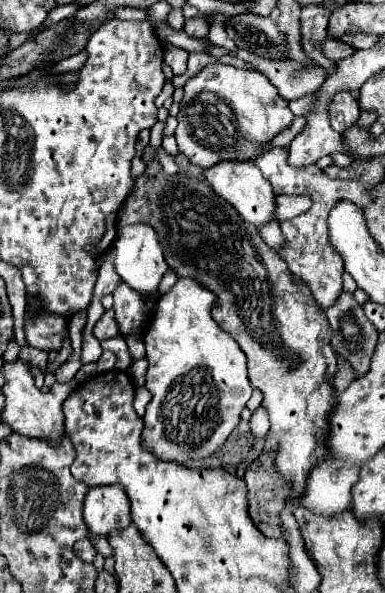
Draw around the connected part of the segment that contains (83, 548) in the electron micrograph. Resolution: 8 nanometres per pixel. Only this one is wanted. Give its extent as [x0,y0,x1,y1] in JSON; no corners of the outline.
[75,538,95,562]

